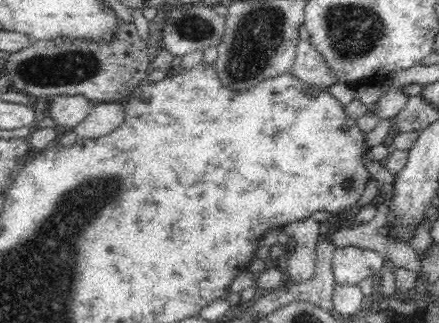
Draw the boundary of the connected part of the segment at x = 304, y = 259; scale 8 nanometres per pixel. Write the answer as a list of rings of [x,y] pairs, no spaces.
[[[314,219],[293,221],[286,224],[284,231],[294,238],[294,248],[286,260],[285,281],[301,284],[314,273],[315,245],[320,237],[322,226]]]

